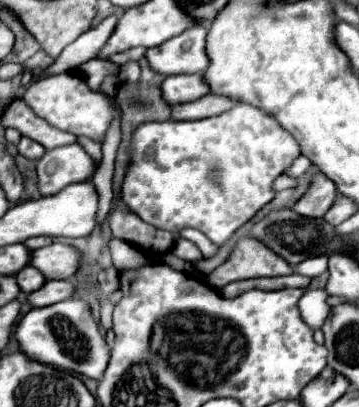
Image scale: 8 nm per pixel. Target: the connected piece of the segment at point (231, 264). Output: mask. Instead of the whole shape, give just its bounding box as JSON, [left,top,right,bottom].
[207,238,293,290]

